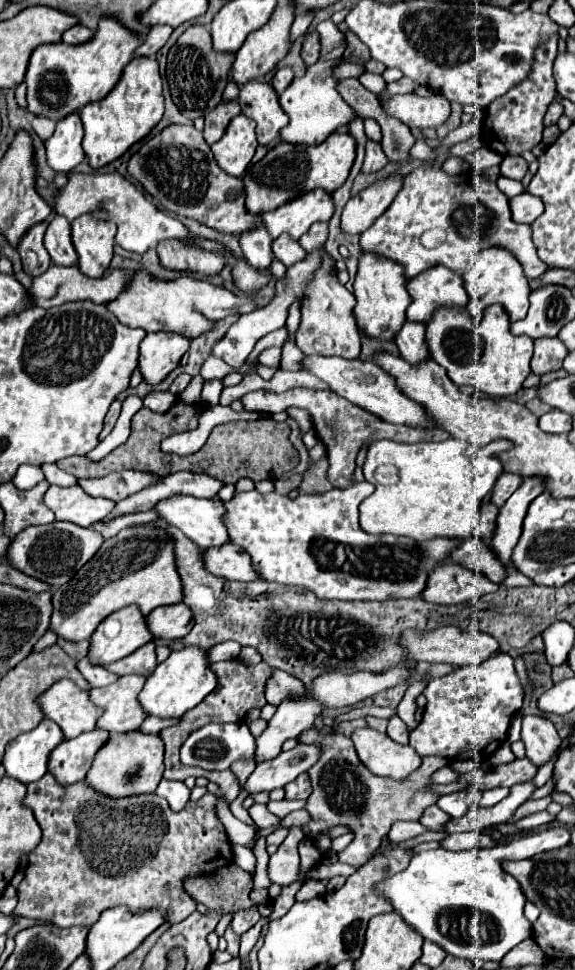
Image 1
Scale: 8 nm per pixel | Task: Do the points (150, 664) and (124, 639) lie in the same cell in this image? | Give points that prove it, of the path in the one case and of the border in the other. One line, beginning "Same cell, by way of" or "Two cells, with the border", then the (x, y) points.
Two cells, with the border (104, 666), (106, 663), (113, 663), (131, 655), (136, 649), (146, 645), (146, 643), (153, 642)

